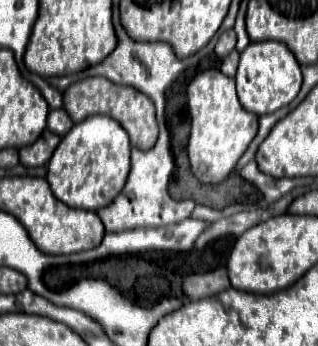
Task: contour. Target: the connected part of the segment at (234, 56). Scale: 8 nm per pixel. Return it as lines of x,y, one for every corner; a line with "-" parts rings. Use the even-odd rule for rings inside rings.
233,50
233,52
223,60
223,64
221,64
221,72
233,78
233,76
235,76
235,70
237,70
237,64
239,64
239,52

